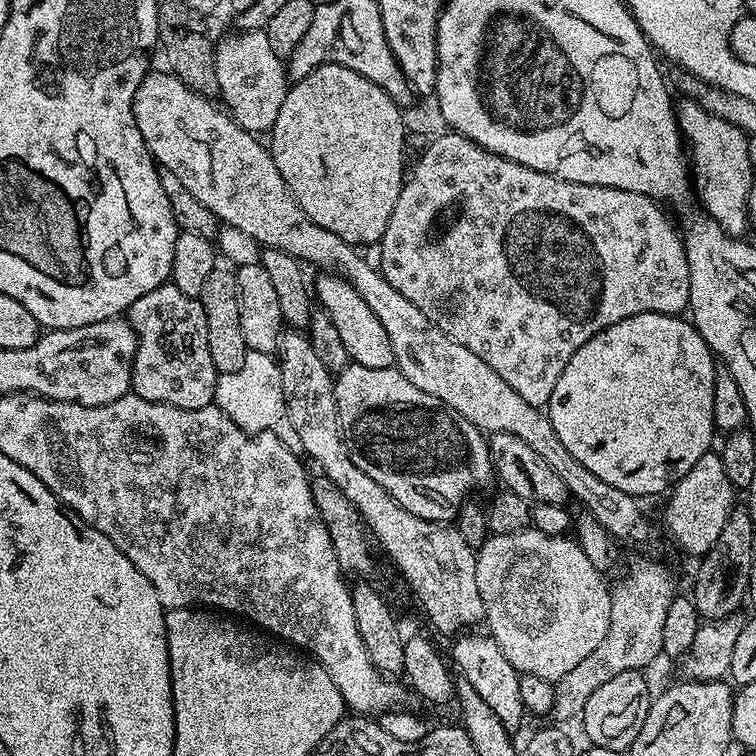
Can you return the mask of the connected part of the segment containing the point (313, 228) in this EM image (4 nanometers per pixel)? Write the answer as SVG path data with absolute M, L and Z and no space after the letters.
M149 71L138 86L132 103L138 130L142 130L148 153L159 167L176 174L182 180L183 186L216 215L221 225L242 230L264 248L277 248L305 265L313 264L314 267L320 268L316 270L327 270L350 281L354 290L358 290L358 294L366 302L366 306L370 306L370 310L378 314L382 327L386 330L386 338L390 338L390 350L394 350L395 367L399 368L403 376L410 378L410 382L414 382L418 390L426 390L430 398L438 398L438 402L462 414L462 418L469 420L485 434L505 432L522 438L522 442L526 442L530 450L542 454L546 466L550 466L550 470L554 470L554 474L562 478L571 499L573 496L581 504L579 507L583 511L598 518L598 522L602 522L609 536L617 541L633 540L636 544L647 538L648 522L640 509L641 501L637 497L626 494L626 490L618 490L618 486L602 482L598 474L590 474L590 470L586 470L586 466L582 466L582 462L578 462L578 458L574 458L574 454L570 454L570 450L562 446L562 438L558 438L558 430L554 430L547 411L526 402L526 398L522 398L518 390L510 390L510 386L506 386L506 382L502 382L502 378L498 378L498 374L494 374L494 370L490 370L490 366L486 366L486 362L482 362L478 354L473 354L472 351L466 350L466 346L442 334L442 330L438 330L438 326L434 326L434 322L430 322L430 318L426 318L426 314L422 314L422 310L418 310L418 306L414 306L410 298L405 298L399 290L394 290L394 286L390 286L390 282L386 282L386 278L380 275L377 269L370 267L353 245L338 238L338 234L330 234L330 230L322 230L322 226L318 226L304 213L302 206L298 206L290 186L286 186L282 174L278 174L278 166L274 166L271 151L265 145L263 148L253 133L247 132L242 125L237 124L223 107L215 108L211 99L190 90L179 78L173 76L171 71L163 71Z

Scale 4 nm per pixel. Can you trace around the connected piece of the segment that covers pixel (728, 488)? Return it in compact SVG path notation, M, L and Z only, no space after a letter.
M709 450L690 466L690 470L667 493L668 505L664 508L664 524L676 544L684 552L695 558L703 558L714 546L718 534L722 534L722 526L726 526L726 518L730 518L734 507L732 501L734 489L730 478L726 478L726 469L722 466L722 458L715 451Z

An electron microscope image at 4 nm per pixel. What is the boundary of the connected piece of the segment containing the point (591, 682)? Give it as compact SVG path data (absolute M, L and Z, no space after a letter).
M636 560L628 568L628 576L624 576L615 585L611 585L612 601L610 602L610 628L606 630L606 638L602 638L602 643L594 649L594 654L590 658L585 658L583 662L578 662L570 674L566 674L561 680L555 681L556 693L554 694L554 706L551 710L553 717L560 720L572 720L581 715L586 706L586 698L598 690L610 678L615 678L617 674L627 672L638 672L647 669L647 664L652 664L664 651L662 642L662 625L666 623L666 610L670 606L674 589L672 580L668 577L668 572L656 560Z

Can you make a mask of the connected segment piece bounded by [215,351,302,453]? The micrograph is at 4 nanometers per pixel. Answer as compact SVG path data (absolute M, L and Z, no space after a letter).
M248 351L246 362L242 362L240 369L219 373L215 403L243 432L273 432L290 451L301 451L302 441L298 438L294 426L290 426L282 394L282 374L275 355L267 356L261 352Z

